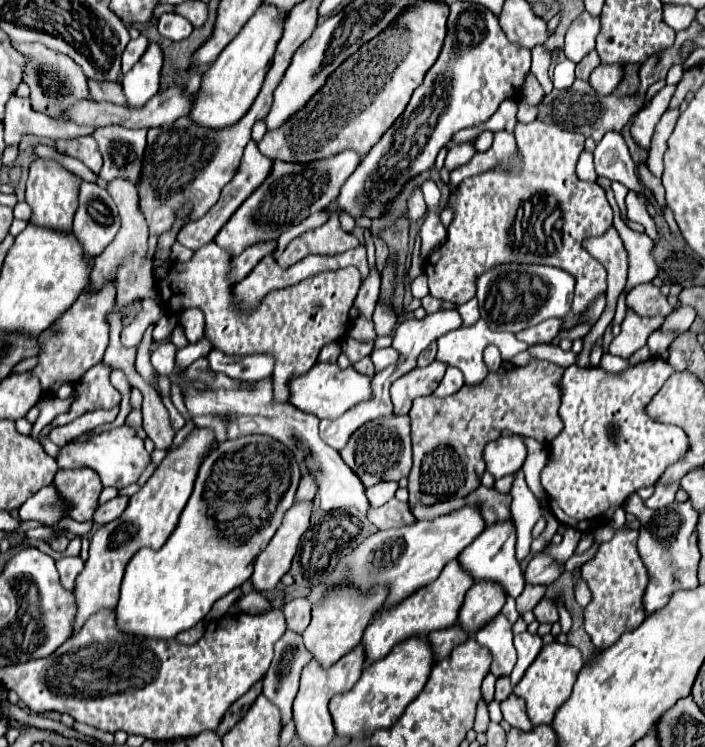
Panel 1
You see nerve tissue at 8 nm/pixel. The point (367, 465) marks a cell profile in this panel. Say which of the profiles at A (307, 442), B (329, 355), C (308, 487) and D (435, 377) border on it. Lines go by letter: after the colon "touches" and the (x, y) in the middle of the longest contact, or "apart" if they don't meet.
A: touches (351, 469)
B: apart
C: apart
D: touches (400, 415)

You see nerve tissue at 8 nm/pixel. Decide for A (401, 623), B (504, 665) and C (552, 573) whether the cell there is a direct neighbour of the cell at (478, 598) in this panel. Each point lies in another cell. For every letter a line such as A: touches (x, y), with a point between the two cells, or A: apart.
A: touches (463, 602)
B: touches (487, 623)
C: apart

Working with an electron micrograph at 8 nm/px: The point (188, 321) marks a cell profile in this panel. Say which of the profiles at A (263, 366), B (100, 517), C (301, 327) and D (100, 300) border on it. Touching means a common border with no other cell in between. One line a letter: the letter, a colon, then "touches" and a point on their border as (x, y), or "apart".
A: apart
B: apart
C: touches (204, 319)
D: apart

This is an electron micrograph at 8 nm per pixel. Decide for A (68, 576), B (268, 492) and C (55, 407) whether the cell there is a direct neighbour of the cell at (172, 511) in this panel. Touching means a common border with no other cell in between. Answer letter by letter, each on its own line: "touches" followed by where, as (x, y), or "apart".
A: touches (77, 576)
B: touches (167, 538)
C: apart

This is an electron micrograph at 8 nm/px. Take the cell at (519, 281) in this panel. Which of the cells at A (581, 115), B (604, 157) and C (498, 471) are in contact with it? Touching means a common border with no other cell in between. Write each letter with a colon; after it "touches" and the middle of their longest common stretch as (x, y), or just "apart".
A: apart
B: apart
C: apart

